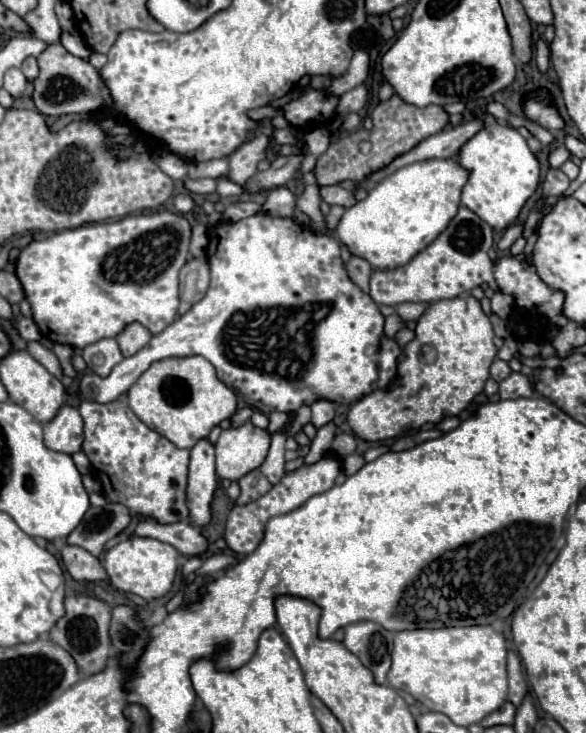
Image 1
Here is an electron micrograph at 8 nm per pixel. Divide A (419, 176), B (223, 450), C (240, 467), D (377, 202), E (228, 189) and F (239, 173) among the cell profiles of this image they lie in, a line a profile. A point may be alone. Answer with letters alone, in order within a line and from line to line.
A D
B C
E
F

